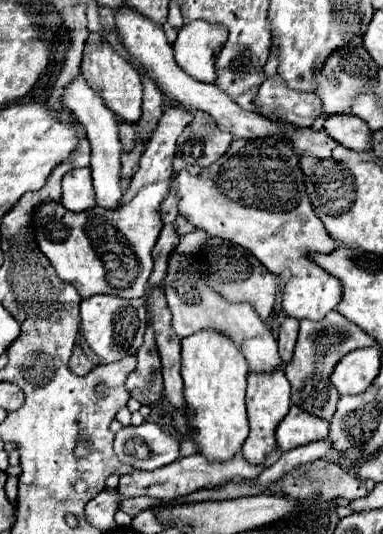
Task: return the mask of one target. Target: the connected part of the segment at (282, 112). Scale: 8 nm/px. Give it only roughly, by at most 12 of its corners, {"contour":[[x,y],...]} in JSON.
{"contour":[[267,78],[255,104],[275,122],[299,128],[325,116],[317,94]]}

